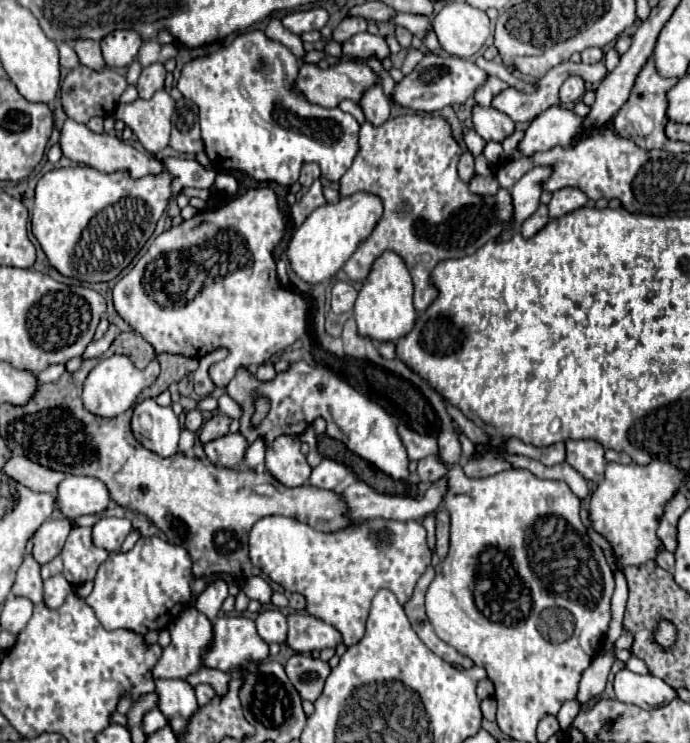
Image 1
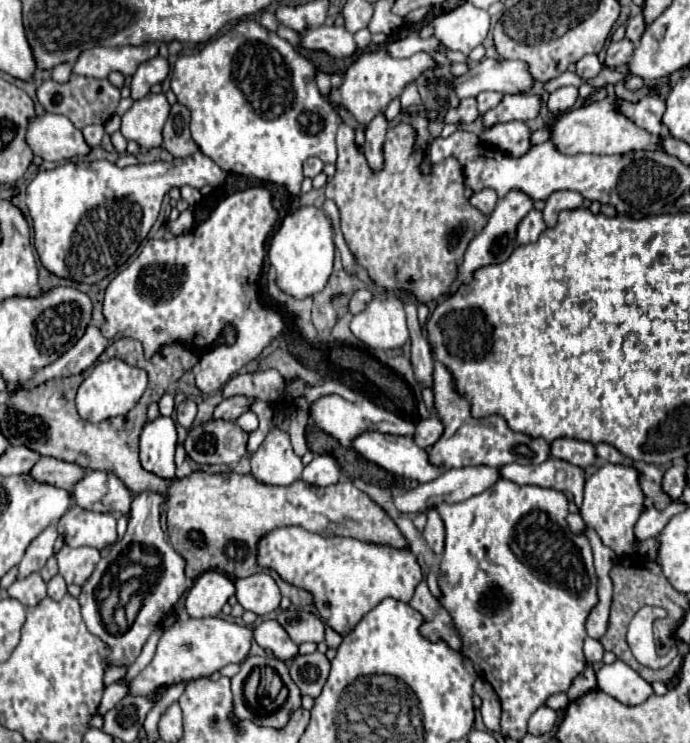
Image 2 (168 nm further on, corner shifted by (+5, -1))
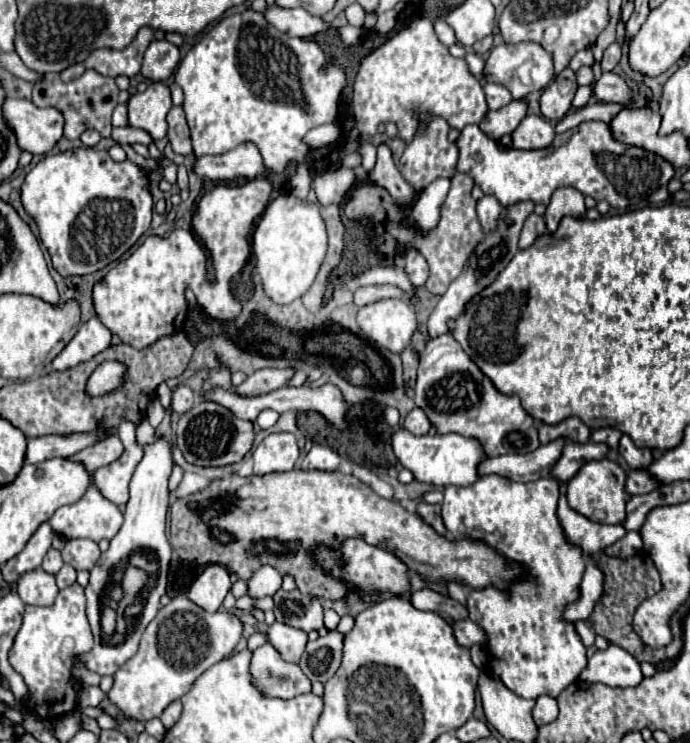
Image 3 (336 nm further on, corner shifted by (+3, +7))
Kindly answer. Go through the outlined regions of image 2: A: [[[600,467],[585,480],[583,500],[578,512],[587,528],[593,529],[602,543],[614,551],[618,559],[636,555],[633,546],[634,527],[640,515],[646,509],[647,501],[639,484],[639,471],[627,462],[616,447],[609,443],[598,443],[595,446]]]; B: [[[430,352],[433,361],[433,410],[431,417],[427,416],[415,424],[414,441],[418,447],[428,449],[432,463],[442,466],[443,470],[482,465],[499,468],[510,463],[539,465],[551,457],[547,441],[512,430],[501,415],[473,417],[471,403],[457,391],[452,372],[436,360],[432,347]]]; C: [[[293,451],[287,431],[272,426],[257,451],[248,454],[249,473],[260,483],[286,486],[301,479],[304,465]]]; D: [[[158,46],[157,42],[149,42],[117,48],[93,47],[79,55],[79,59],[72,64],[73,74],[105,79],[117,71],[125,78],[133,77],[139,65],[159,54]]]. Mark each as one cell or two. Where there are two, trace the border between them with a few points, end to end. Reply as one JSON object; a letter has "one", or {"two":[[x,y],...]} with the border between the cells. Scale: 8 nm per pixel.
{"A":{"two":[[627,462],[614,463],[605,461],[600,463]]},"B":{"two":[[432,415],[441,423],[442,431],[437,441],[428,449]]},"C":"one","D":"one"}

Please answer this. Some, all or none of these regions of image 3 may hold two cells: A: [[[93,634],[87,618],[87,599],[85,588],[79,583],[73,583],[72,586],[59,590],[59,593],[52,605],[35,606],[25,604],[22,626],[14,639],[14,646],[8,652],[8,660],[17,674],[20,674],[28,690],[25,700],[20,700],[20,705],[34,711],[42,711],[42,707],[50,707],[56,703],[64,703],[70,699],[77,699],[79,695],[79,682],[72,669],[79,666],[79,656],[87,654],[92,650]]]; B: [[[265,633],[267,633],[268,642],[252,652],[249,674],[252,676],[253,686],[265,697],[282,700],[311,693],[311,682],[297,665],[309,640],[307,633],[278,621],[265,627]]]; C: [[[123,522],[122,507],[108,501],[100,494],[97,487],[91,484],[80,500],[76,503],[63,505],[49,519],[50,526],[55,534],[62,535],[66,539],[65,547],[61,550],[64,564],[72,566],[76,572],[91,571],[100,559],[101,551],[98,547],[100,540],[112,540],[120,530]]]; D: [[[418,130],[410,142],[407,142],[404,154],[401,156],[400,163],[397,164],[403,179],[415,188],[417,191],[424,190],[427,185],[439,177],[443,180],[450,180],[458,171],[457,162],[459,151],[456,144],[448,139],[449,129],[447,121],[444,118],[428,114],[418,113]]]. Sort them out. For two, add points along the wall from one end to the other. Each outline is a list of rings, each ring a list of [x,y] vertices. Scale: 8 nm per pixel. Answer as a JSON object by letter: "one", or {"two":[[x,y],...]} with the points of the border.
{"A":"one","B":{"two":[[268,642],[285,659],[296,663]]},"C":{"two":[[66,540],[68,538],[85,537],[91,538],[98,543]]},"D":"one"}

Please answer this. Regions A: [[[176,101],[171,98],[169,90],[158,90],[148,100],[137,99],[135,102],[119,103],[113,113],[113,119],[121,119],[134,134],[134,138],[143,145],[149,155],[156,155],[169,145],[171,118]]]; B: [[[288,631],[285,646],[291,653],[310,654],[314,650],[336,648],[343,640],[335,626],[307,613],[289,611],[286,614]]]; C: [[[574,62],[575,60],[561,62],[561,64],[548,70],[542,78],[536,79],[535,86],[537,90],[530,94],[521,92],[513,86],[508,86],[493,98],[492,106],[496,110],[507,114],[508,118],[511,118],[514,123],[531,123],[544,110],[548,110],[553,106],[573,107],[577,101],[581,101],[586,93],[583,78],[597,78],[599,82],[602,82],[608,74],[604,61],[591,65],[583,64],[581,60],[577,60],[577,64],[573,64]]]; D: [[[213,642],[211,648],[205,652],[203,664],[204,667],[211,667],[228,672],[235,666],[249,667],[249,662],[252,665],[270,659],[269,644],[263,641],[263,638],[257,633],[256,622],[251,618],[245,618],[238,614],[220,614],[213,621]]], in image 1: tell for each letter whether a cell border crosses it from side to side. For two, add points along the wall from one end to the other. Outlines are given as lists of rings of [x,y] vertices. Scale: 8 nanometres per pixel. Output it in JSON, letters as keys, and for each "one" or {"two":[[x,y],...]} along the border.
{"A":"one","B":"one","C":{"two":[[582,78],[578,74],[573,74],[562,82],[558,89],[558,98],[562,106]]},"D":"one"}

